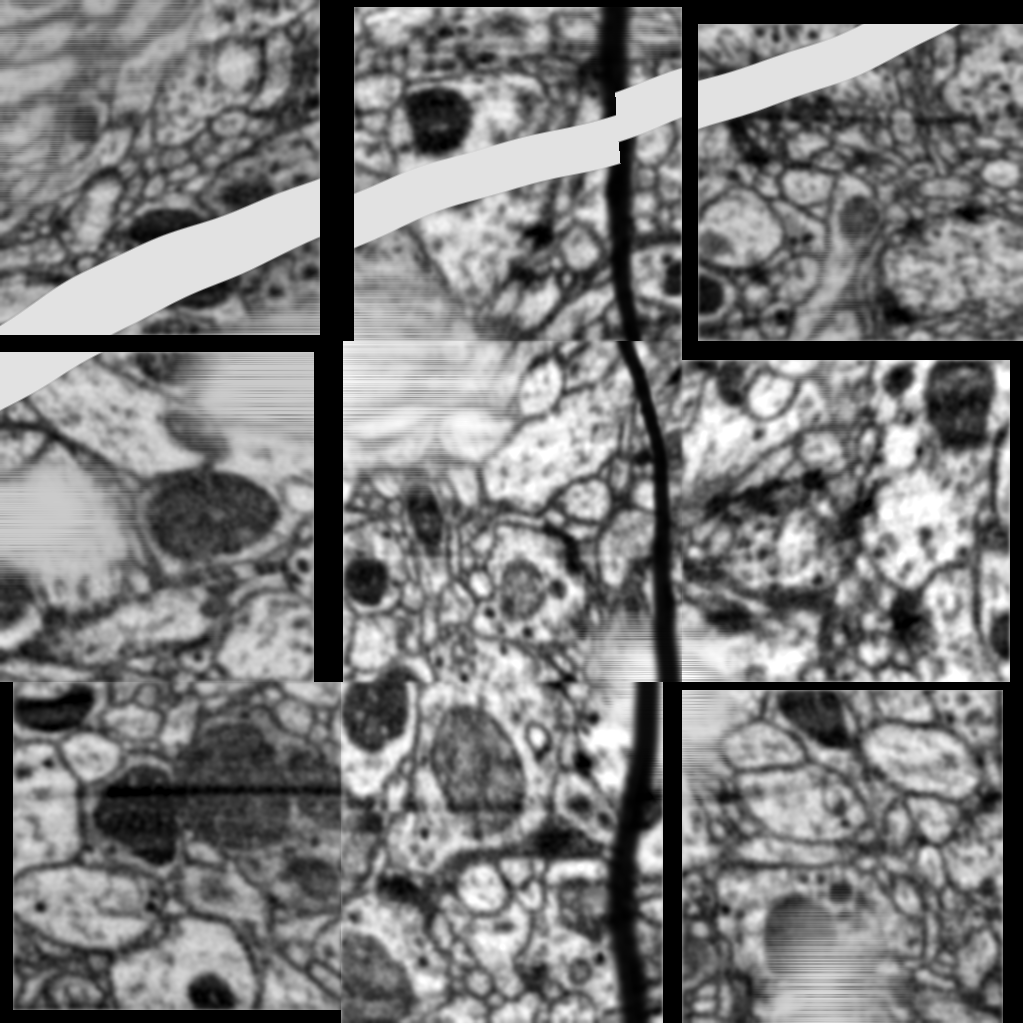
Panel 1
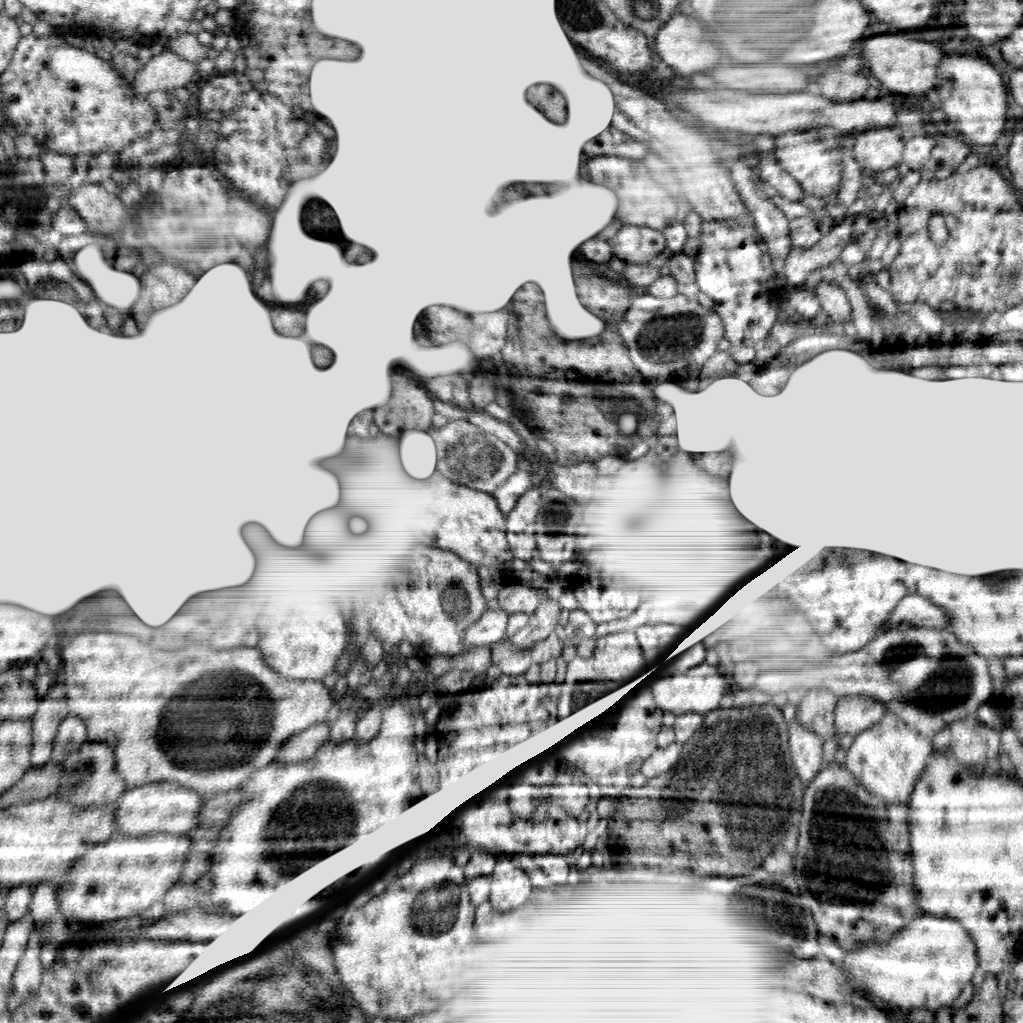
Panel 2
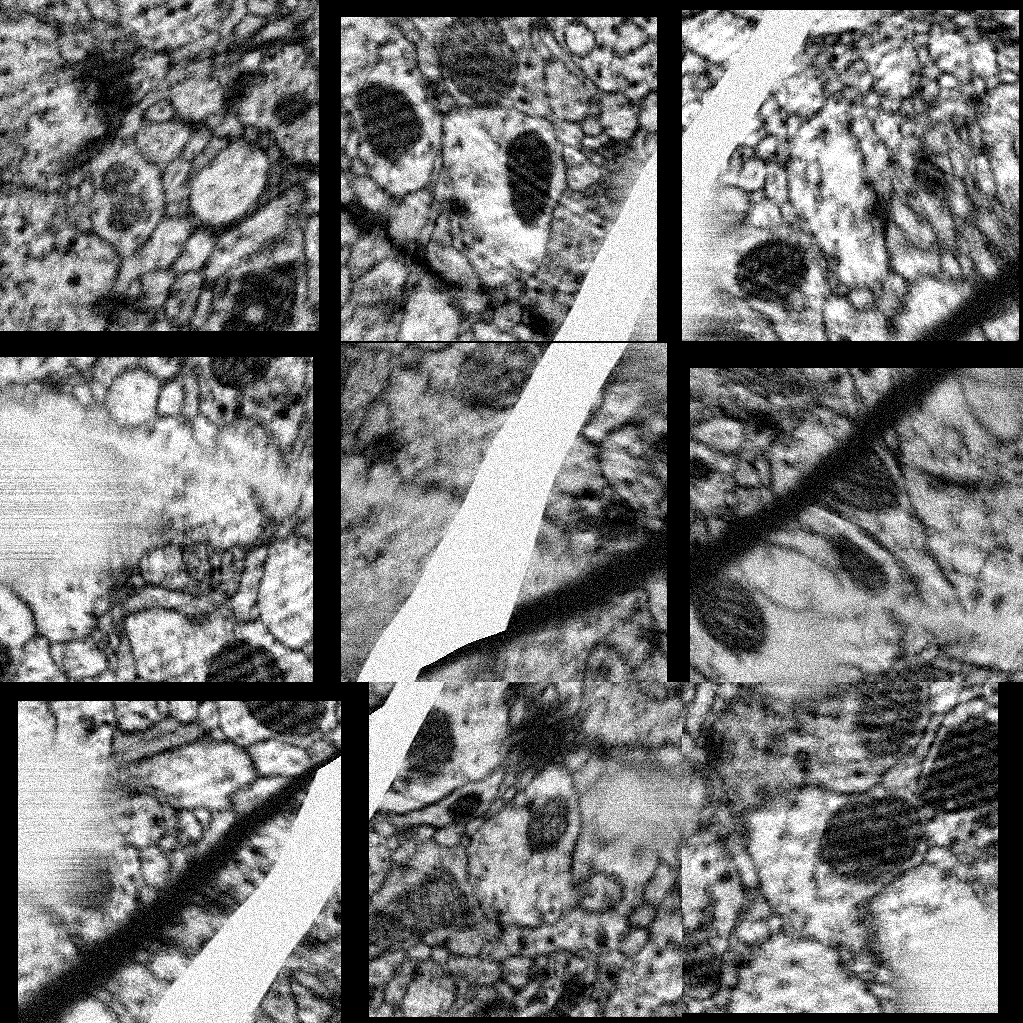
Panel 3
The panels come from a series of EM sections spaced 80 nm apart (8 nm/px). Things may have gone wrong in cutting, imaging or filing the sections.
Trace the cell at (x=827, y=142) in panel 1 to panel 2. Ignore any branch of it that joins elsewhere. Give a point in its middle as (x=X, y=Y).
(x=101, y=211)

